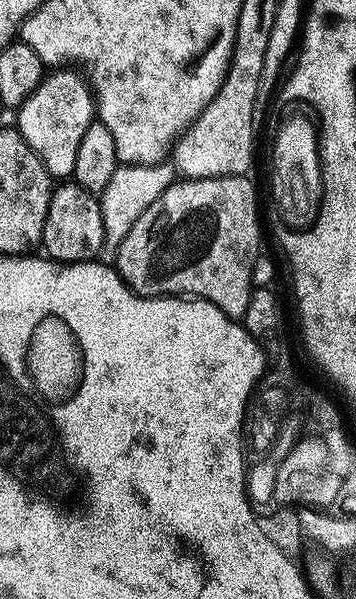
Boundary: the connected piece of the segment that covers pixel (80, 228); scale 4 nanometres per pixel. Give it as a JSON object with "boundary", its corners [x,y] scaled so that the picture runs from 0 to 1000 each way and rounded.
{"boundary":[[[213,304],[163,306],[149,316],[149,329],[138,339],[132,364],[115,392],[112,412],[121,416],[124,426],[140,434],[166,434],[174,441],[216,441],[228,434],[270,436],[281,429],[272,426],[287,426],[292,411],[295,386],[289,384],[281,332]]]}

